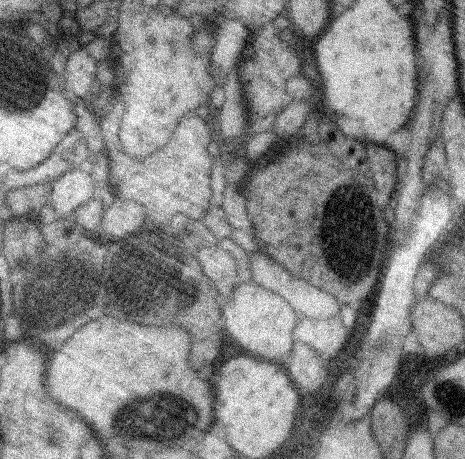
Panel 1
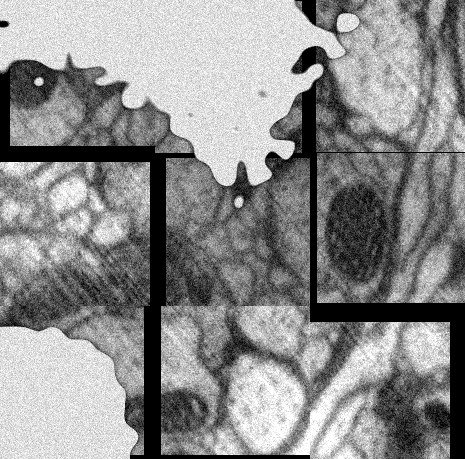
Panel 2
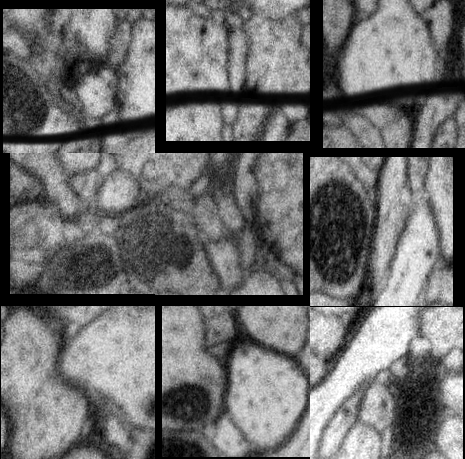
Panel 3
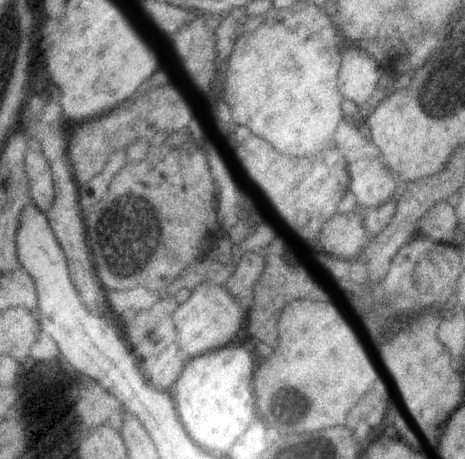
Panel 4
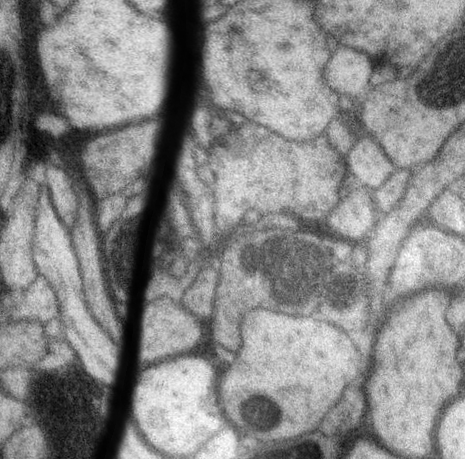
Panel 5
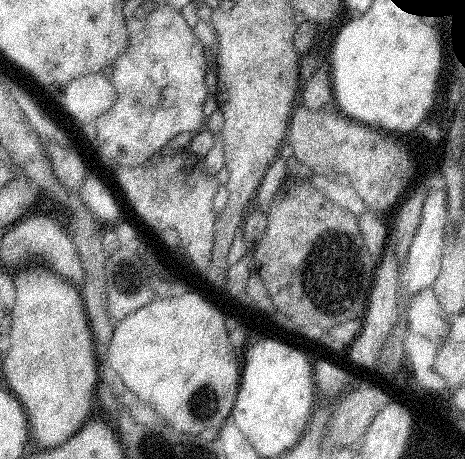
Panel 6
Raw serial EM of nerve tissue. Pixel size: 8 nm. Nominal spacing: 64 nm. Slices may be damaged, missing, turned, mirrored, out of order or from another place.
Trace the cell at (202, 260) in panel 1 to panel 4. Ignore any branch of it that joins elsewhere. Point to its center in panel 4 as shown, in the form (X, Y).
(248, 268)

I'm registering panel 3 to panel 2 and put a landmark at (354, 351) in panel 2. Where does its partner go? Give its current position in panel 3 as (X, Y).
(365, 329)

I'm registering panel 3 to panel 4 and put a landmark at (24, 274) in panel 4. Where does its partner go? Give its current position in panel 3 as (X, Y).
(433, 272)

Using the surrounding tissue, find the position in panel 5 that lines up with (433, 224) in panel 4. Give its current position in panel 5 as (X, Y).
(436, 211)

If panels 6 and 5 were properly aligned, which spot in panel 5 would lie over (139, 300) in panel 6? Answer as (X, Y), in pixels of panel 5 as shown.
(324, 315)

